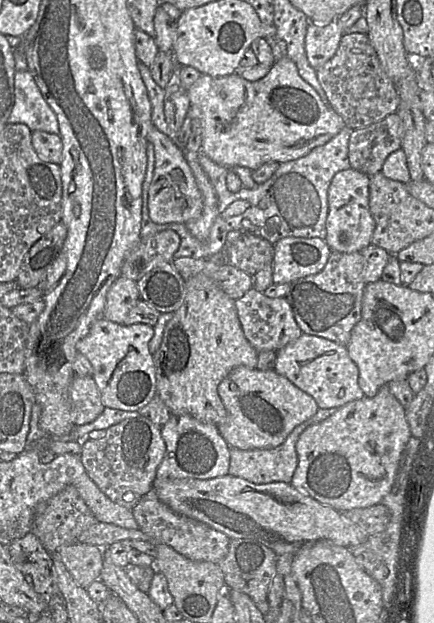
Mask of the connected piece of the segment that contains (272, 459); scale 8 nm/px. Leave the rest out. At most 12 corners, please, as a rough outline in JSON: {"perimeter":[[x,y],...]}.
{"perimeter":[[338,408],[297,425],[273,448],[231,448],[228,474],[255,484],[290,483],[301,433]]}

